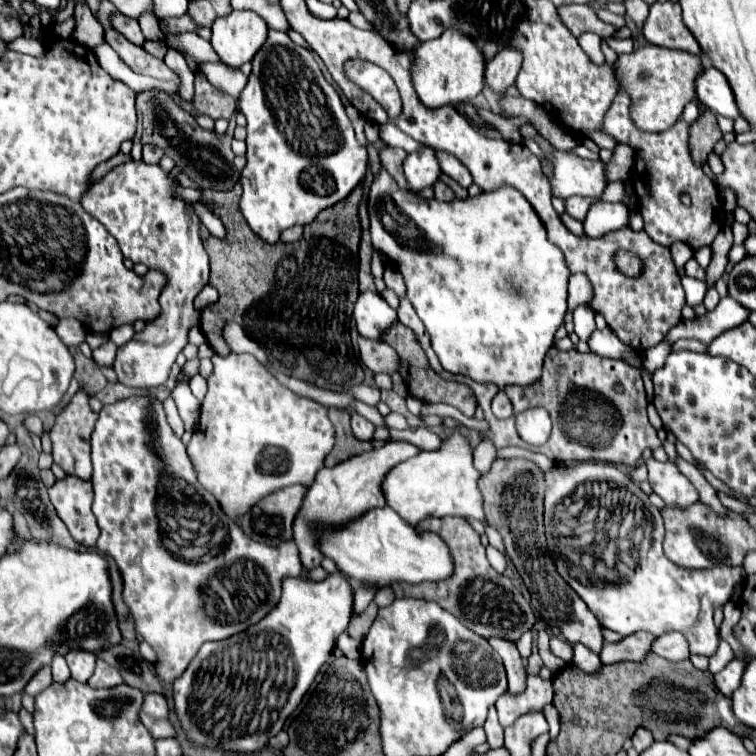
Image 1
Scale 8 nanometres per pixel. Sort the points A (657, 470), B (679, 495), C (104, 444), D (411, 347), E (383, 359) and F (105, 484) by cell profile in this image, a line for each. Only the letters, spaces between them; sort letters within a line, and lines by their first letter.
A B
C F
D
E

